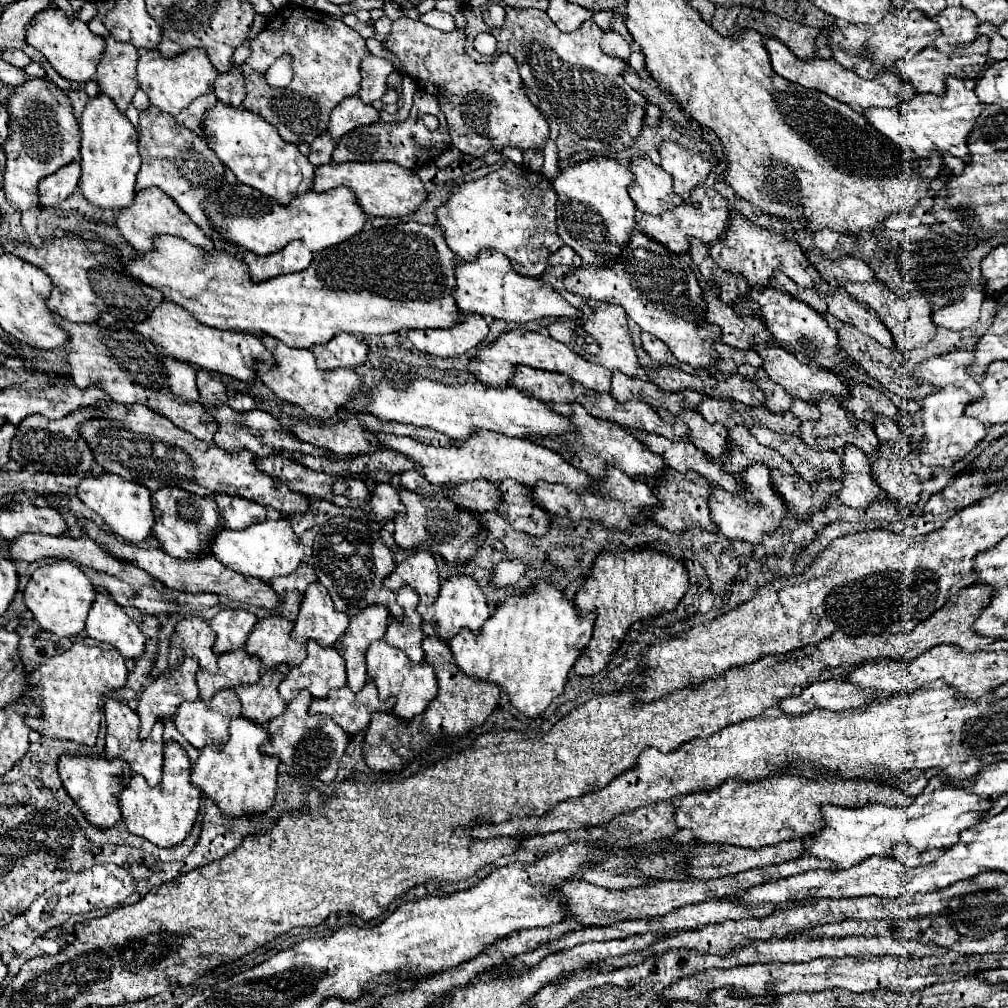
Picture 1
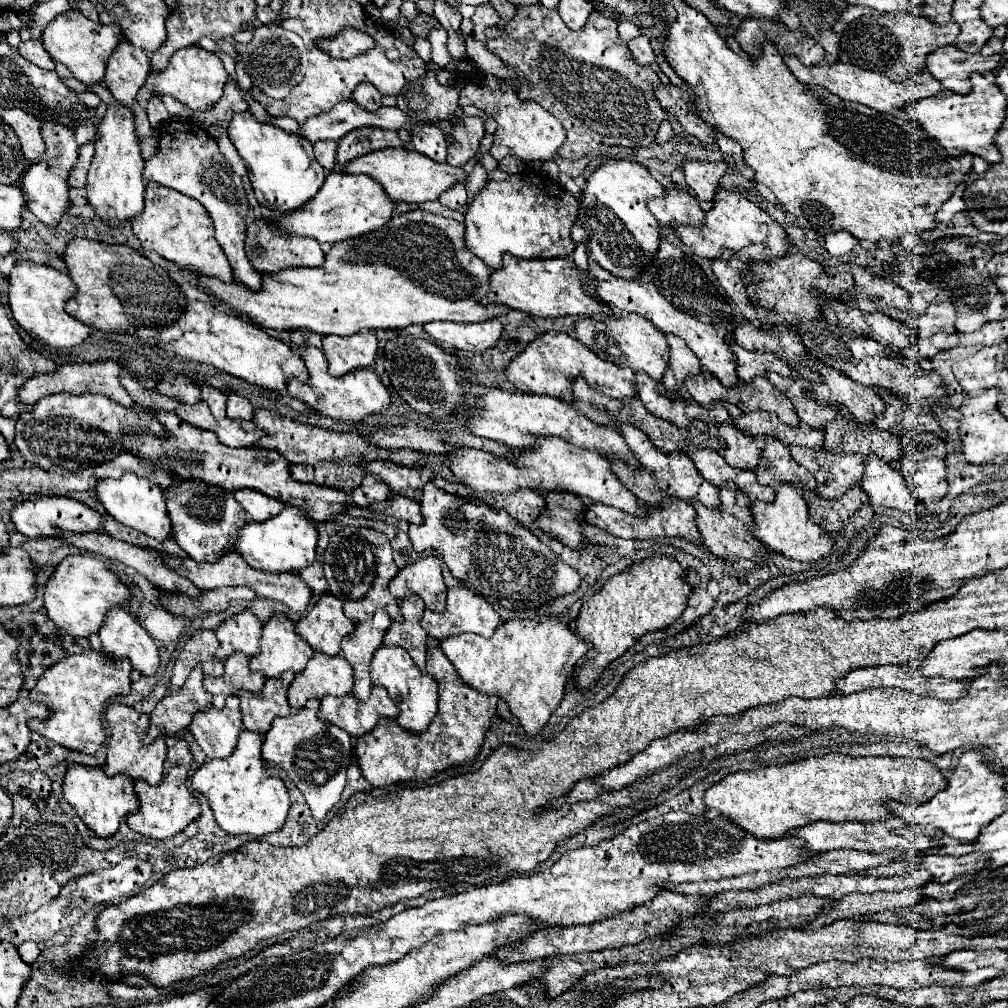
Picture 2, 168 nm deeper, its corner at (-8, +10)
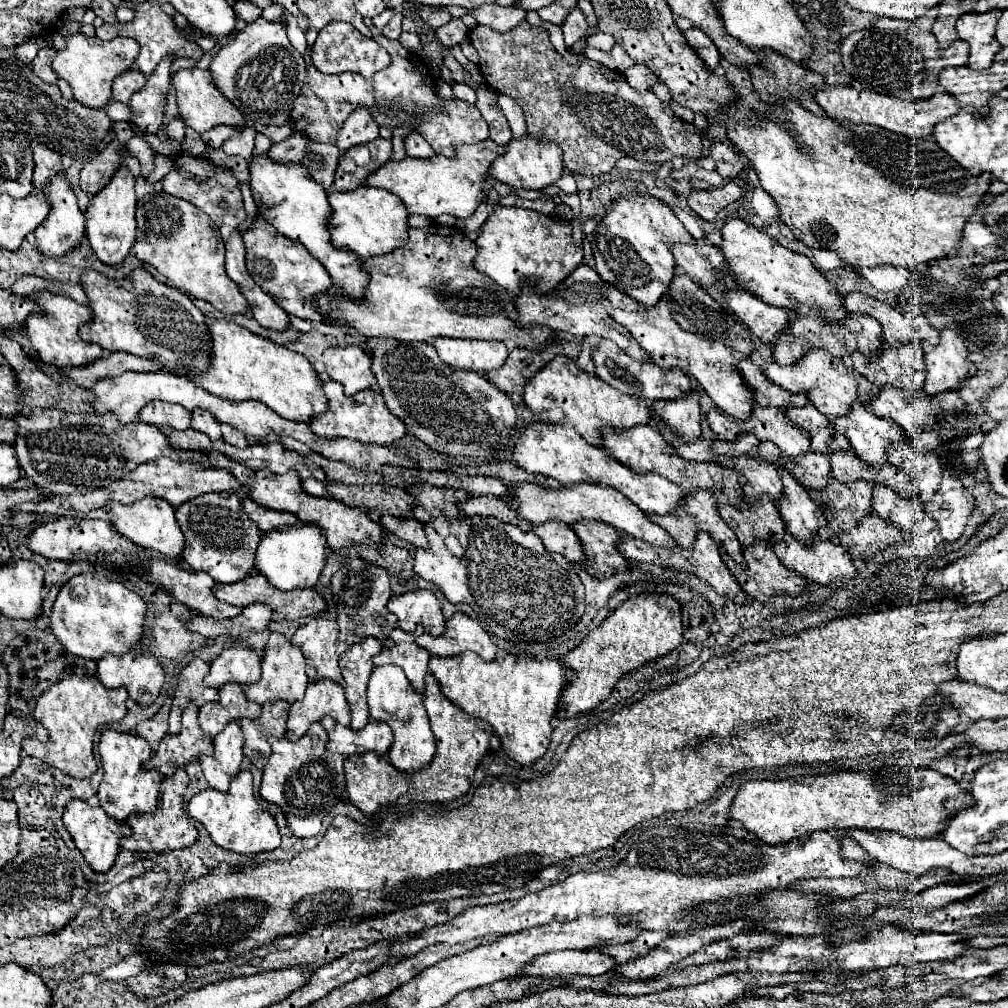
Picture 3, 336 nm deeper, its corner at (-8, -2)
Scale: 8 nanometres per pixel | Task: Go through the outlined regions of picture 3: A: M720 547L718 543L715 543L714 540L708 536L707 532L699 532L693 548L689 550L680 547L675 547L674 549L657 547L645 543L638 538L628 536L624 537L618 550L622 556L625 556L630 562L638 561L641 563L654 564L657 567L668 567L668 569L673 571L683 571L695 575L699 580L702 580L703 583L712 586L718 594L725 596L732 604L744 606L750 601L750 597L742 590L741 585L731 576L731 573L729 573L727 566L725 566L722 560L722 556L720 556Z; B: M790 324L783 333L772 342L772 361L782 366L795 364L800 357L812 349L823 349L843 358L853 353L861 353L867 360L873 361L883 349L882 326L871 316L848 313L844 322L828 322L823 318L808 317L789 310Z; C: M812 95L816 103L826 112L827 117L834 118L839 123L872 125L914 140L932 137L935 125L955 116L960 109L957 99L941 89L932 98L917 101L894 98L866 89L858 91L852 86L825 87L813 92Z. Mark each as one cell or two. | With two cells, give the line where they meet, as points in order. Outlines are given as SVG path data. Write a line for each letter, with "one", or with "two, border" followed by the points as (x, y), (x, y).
A: one
B: one
C: one

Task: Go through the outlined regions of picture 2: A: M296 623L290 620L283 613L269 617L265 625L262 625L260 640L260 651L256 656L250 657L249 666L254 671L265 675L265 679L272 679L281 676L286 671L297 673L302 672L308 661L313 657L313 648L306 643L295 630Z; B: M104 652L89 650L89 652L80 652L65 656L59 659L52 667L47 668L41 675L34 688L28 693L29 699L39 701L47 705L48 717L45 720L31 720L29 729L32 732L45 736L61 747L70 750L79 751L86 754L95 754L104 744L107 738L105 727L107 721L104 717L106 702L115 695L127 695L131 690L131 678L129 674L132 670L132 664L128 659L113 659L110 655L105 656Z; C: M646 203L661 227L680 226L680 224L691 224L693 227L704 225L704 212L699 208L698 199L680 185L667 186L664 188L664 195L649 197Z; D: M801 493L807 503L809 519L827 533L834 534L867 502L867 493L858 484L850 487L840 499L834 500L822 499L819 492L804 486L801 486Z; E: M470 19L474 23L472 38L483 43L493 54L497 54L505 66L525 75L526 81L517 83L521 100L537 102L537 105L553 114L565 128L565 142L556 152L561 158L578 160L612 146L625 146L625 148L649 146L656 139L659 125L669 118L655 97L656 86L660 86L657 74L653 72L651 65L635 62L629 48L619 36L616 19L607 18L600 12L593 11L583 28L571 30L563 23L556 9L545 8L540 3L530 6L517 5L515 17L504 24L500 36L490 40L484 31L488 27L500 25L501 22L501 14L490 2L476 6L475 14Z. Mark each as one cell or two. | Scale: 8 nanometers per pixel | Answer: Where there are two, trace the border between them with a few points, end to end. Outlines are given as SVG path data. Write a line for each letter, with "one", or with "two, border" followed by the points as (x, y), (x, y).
A: one
B: one
C: one
D: one
E: one

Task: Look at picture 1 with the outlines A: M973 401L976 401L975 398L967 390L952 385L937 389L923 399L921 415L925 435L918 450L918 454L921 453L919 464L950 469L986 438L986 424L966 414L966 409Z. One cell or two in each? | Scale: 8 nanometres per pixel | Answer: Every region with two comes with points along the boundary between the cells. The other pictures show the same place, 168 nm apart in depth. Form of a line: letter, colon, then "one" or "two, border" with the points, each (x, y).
A: one

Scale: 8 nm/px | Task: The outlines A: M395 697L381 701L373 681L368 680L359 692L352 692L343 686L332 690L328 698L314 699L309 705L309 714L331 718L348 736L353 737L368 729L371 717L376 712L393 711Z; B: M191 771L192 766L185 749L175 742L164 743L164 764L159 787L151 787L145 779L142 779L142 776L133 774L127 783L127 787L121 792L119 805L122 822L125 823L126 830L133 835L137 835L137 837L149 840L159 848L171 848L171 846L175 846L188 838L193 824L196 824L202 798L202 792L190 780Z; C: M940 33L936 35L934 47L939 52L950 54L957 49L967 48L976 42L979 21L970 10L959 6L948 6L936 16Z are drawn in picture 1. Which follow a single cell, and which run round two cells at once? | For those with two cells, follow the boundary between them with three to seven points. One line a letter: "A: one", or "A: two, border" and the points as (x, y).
A: one
B: one
C: one

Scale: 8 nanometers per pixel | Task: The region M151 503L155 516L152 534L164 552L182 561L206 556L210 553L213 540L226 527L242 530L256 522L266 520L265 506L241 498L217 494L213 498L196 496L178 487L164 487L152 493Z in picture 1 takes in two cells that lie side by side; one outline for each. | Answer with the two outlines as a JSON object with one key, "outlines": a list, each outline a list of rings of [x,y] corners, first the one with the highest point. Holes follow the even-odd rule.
{"outlines":[[[[164,487],[152,493],[151,503],[155,516],[152,534],[164,552],[182,561],[206,556],[210,553],[213,540],[226,528],[215,499],[196,496],[178,487]]],[[[217,494],[214,495],[213,499],[218,505],[221,516],[226,520],[227,528],[242,530],[256,522],[266,520],[265,506],[247,500],[247,498]]]]}

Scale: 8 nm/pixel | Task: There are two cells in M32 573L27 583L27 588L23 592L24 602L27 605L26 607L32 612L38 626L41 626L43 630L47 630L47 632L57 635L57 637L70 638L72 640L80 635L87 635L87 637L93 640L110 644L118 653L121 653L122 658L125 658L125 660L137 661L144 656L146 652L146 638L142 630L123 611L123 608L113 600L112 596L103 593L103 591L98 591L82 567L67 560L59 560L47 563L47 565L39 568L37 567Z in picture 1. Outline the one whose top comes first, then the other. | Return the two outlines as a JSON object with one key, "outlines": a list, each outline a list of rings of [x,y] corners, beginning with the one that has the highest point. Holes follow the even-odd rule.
{"outlines":[[[[67,560],[52,561],[35,568],[23,592],[26,607],[32,612],[38,626],[61,638],[83,635],[87,616],[98,594],[83,568]]],[[[98,591],[89,610],[84,635],[110,644],[125,660],[141,659],[145,654],[146,638],[113,597]]]]}

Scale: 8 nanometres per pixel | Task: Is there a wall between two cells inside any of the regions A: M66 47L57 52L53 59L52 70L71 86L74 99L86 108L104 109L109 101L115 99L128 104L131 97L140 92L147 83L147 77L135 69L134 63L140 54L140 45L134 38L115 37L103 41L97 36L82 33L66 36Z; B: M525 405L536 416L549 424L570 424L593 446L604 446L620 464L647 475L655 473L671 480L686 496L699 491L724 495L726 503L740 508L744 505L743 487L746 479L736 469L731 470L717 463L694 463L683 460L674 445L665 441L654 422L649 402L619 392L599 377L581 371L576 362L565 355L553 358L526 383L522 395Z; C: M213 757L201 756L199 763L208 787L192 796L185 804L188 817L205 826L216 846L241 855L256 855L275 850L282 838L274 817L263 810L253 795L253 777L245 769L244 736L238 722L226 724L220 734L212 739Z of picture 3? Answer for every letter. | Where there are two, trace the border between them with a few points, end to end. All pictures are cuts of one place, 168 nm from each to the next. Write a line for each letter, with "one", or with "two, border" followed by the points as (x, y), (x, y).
A: two, border (134, 68), (129, 68), (114, 78), (111, 84), (112, 98)
B: two, border (653, 422), (626, 429), (608, 428), (602, 434), (604, 445)
C: two, border (243, 766), (231, 780), (225, 791), (218, 791), (208, 787)

